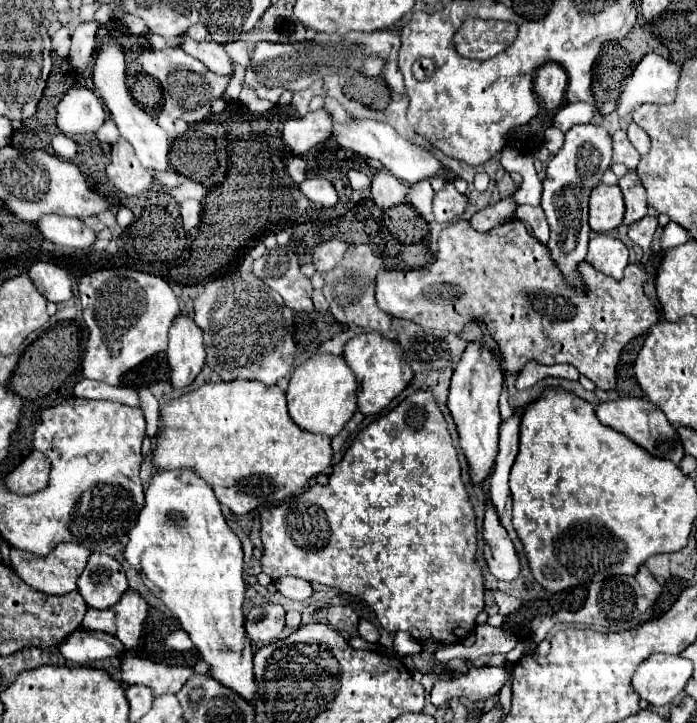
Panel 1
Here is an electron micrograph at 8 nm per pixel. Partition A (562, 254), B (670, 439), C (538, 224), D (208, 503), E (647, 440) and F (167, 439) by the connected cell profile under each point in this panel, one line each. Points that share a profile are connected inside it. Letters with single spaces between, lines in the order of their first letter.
A
B E
C
D
F

